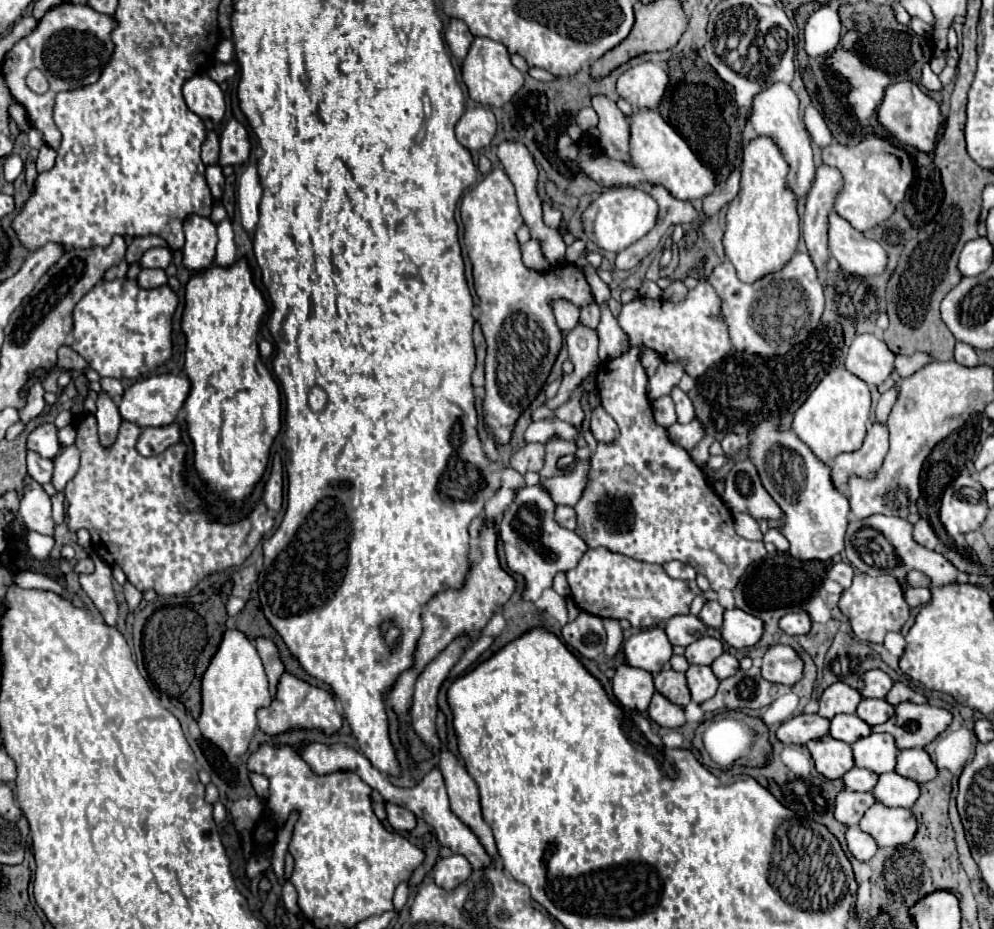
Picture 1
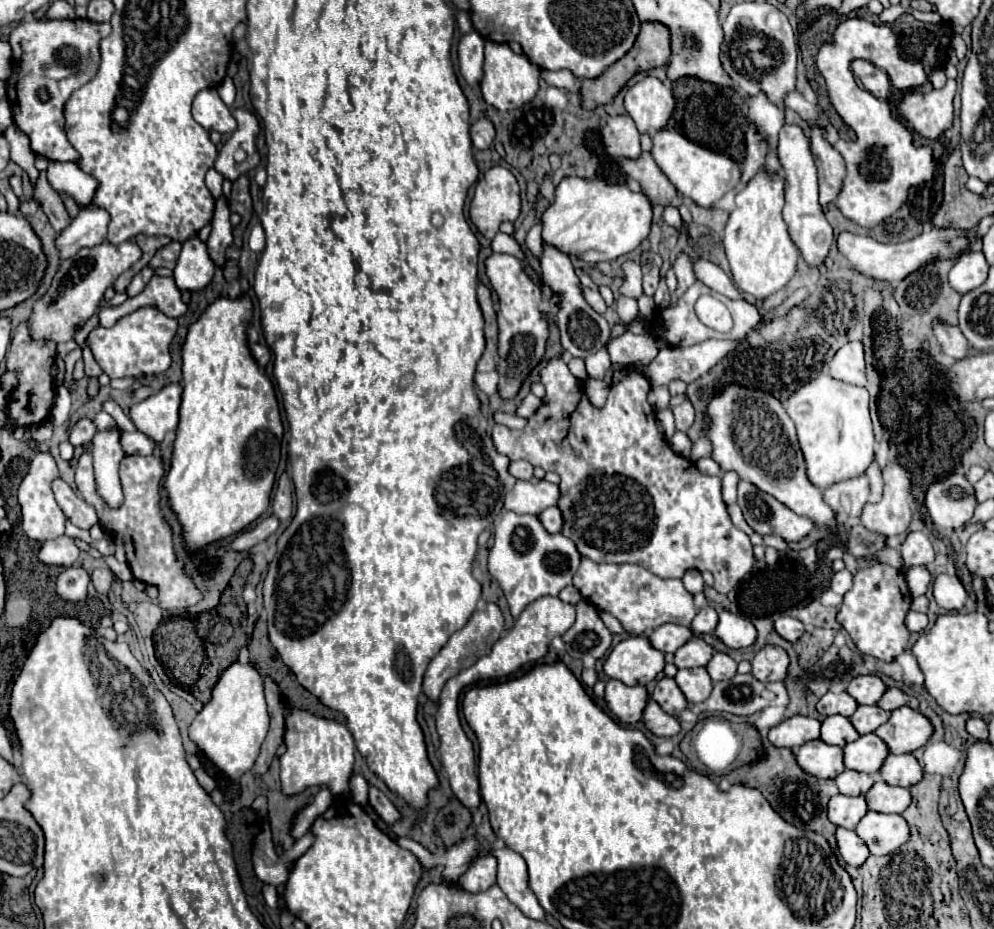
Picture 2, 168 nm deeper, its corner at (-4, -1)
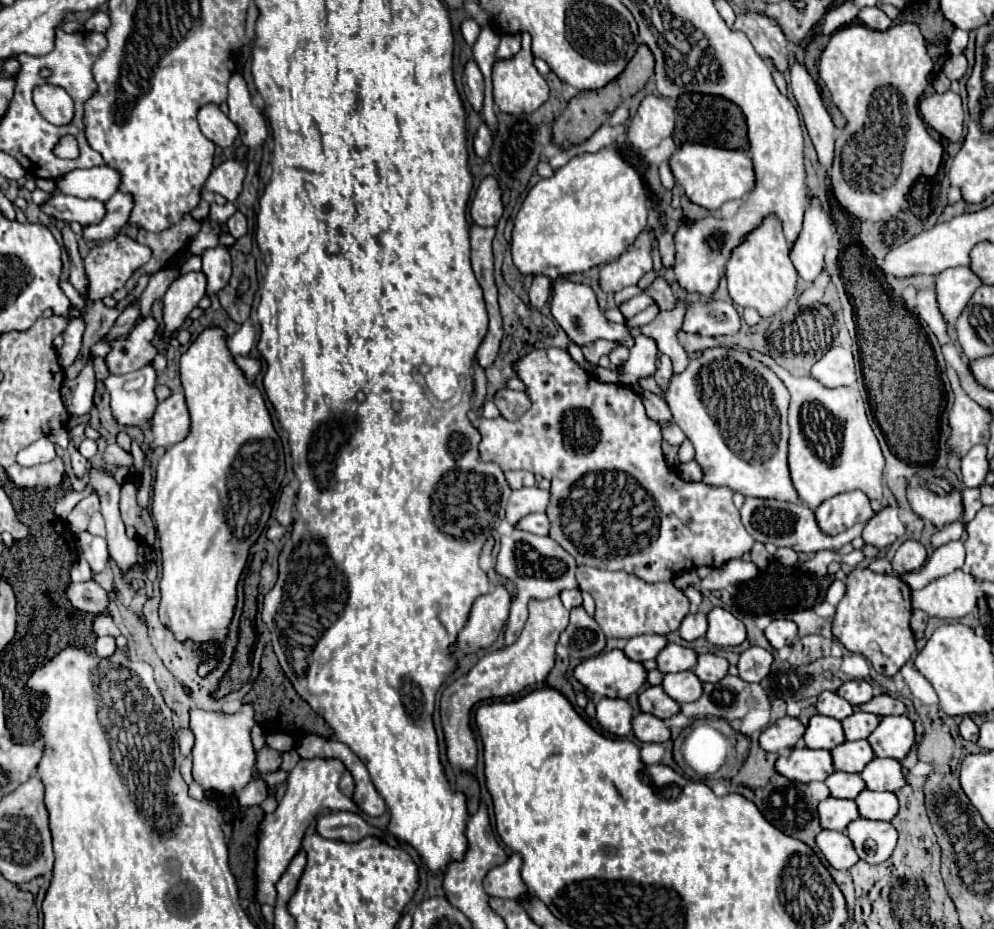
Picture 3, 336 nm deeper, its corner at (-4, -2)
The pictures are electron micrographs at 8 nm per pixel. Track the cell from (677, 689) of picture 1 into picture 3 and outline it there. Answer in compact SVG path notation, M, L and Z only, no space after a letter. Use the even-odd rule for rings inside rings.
M659 685L647 687L639 695L639 705L641 705L643 711L649 711L659 719L669 719L675 713L679 713L679 703L675 703Z

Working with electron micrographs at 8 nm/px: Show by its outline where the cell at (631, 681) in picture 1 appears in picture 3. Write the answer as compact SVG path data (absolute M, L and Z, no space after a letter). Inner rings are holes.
M601 699L595 719L607 733L625 737L631 731L631 705L625 699Z

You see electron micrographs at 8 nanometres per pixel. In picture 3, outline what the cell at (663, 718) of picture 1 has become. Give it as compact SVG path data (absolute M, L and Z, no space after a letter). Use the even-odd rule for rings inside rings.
M639 713L633 719L633 733L643 743L665 743L671 737L665 723L661 719L655 719L655 715L647 713Z

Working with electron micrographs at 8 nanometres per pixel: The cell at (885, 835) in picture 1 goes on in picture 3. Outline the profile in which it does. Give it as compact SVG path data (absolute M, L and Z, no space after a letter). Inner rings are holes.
M855 819L847 827L847 837L853 841L859 859L871 865L887 861L897 845L897 831L889 821Z

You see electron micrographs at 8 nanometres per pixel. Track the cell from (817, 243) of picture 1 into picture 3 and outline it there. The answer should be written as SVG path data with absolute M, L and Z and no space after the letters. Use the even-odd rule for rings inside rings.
M797 61L791 63L789 79L791 79L791 89L797 99L797 105L803 113L803 121L807 125L809 137L817 149L819 163L821 163L821 167L829 169L833 163L835 125L821 101L815 81L809 77L807 69L801 63L797 63Z

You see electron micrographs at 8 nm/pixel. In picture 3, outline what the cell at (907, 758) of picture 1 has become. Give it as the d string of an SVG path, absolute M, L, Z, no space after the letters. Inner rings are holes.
M873 759L859 775L871 791L897 791L905 783L905 773L897 759Z

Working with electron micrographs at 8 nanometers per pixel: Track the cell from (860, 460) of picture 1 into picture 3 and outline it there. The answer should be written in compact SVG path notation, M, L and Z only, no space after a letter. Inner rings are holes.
M861 491L835 495L835 499L827 499L827 503L821 503L815 511L817 525L825 535L839 535L857 521L869 521L871 517L871 503Z

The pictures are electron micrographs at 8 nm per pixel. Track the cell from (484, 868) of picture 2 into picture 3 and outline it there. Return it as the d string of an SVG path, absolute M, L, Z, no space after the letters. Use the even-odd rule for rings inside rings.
M511 855L503 867L495 867L489 871L487 879L483 881L485 891L491 897L501 897L501 899L513 899L513 901L523 901L529 899L533 893L527 889L527 885L521 879L521 865L523 859L521 855Z

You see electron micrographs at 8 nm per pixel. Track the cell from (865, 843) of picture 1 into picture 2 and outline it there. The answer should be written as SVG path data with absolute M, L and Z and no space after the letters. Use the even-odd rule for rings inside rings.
M837 828L837 846L843 860L851 866L861 866L871 856L867 844L857 836L855 830Z

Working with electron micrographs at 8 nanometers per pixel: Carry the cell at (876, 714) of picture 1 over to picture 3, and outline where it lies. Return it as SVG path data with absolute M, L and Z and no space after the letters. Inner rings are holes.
M855 709L853 715L849 715L841 721L841 725L843 725L843 733L845 733L847 741L859 741L859 739L867 739L871 735L871 731L879 725L879 717L867 715L865 711Z

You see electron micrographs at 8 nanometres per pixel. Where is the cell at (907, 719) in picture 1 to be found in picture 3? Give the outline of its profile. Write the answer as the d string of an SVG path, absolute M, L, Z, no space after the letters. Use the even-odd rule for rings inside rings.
M907 715L883 717L867 741L873 747L875 757L891 757L901 761L915 741L913 723Z

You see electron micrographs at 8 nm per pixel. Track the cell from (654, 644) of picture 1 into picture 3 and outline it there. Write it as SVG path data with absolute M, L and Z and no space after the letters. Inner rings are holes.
M613 649L579 663L573 669L573 677L593 697L627 699L643 687L647 671L639 661L631 661L623 651Z

